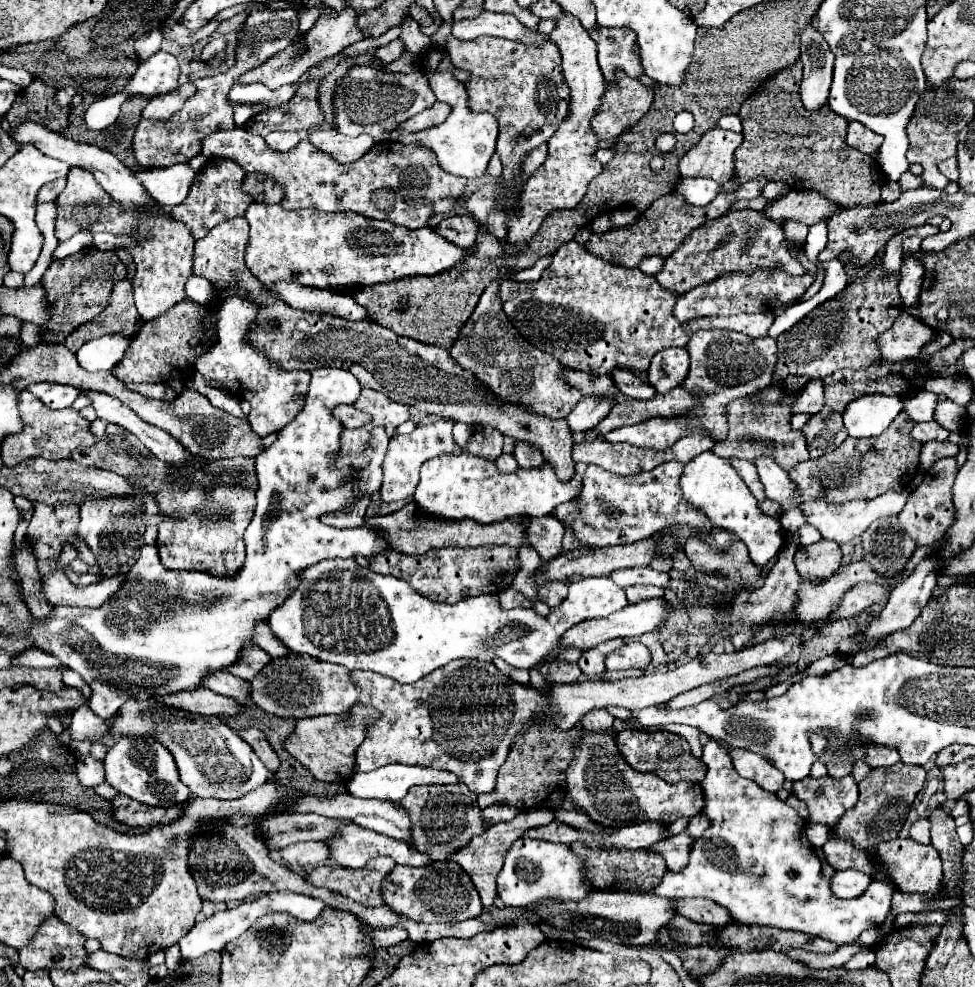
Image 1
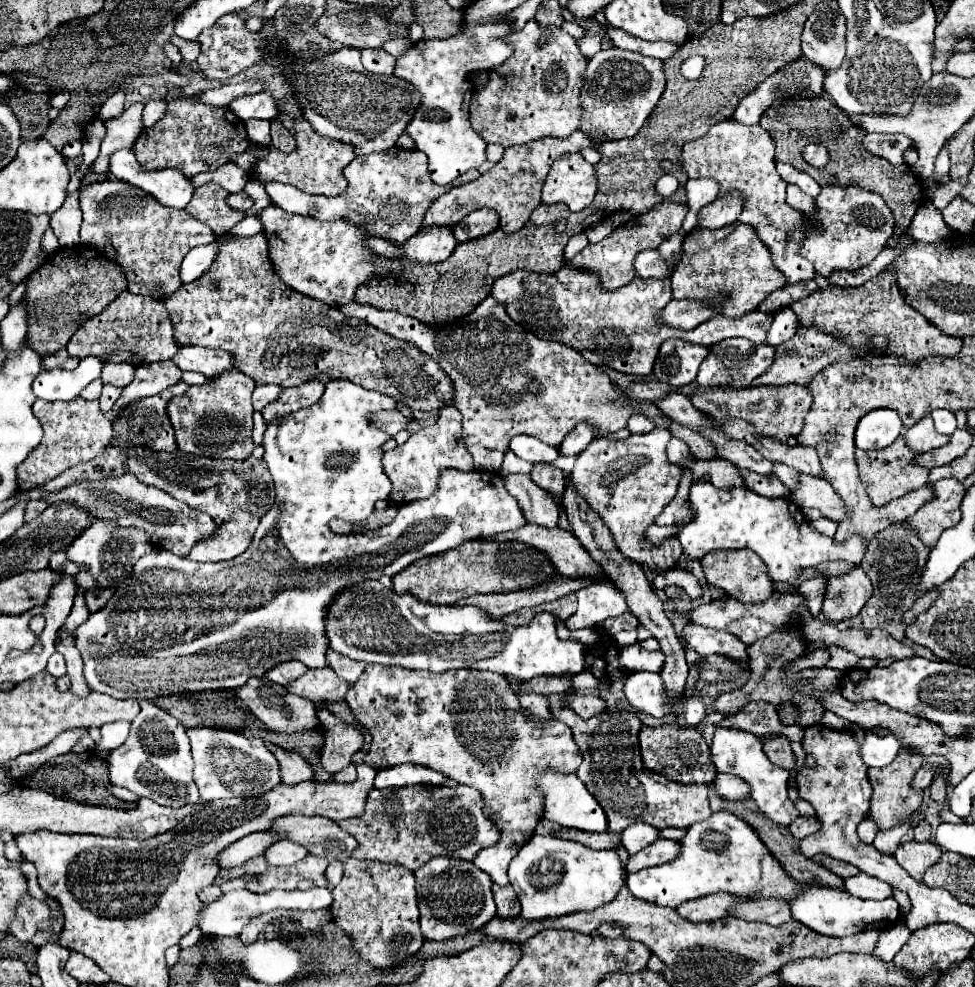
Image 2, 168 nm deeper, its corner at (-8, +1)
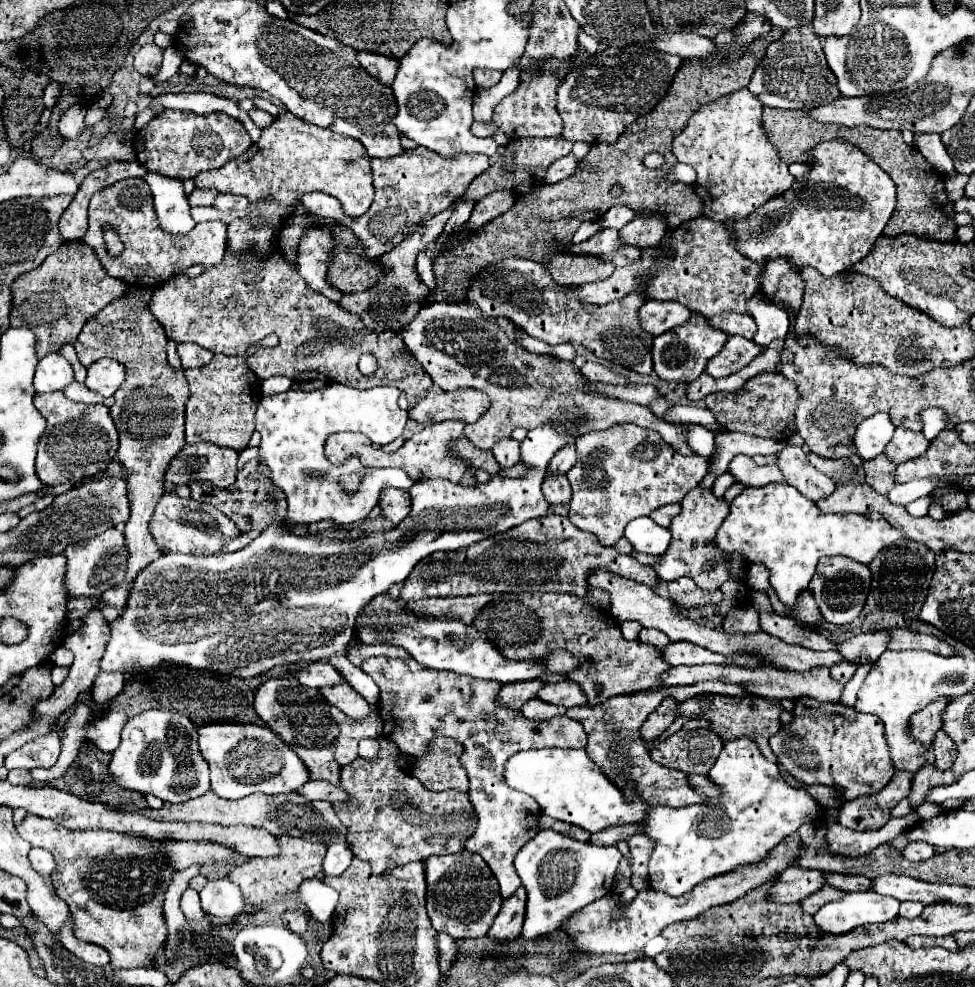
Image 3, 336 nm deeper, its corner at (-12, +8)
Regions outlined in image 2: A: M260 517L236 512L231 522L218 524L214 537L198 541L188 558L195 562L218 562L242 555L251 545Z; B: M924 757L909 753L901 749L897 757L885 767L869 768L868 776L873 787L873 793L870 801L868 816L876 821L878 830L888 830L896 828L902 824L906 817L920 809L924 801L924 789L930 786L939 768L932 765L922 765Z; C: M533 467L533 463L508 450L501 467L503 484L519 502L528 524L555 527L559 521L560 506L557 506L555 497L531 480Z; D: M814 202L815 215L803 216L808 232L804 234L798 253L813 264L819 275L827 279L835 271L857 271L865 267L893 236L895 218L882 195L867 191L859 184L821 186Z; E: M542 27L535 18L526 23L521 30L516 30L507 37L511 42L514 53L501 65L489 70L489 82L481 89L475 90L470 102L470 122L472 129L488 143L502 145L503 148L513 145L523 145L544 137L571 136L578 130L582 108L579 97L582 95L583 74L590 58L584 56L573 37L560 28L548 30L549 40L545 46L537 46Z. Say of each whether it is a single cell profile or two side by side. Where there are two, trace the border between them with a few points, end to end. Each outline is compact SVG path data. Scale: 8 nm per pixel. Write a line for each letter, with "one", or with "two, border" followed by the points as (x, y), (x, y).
A: one
B: two, border (922, 765), (914, 773), (910, 781), (913, 788), (922, 790)
C: two, border (501, 473), (516, 472), (529, 474)
D: one
E: one

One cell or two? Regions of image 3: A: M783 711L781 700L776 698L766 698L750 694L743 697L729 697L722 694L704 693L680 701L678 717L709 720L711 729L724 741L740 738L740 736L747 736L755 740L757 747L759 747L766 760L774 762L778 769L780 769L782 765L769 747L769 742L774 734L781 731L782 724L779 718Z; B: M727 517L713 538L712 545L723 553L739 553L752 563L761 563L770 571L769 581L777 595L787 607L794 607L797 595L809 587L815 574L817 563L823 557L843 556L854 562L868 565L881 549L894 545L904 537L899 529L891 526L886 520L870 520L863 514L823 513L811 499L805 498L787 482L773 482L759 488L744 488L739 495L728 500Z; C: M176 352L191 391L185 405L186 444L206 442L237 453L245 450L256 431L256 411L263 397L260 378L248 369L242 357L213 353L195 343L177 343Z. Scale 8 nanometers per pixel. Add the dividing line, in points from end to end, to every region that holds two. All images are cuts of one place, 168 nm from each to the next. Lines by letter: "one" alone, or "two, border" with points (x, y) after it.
A: one
B: one
C: two, border (215, 353), (206, 364), (184, 369)

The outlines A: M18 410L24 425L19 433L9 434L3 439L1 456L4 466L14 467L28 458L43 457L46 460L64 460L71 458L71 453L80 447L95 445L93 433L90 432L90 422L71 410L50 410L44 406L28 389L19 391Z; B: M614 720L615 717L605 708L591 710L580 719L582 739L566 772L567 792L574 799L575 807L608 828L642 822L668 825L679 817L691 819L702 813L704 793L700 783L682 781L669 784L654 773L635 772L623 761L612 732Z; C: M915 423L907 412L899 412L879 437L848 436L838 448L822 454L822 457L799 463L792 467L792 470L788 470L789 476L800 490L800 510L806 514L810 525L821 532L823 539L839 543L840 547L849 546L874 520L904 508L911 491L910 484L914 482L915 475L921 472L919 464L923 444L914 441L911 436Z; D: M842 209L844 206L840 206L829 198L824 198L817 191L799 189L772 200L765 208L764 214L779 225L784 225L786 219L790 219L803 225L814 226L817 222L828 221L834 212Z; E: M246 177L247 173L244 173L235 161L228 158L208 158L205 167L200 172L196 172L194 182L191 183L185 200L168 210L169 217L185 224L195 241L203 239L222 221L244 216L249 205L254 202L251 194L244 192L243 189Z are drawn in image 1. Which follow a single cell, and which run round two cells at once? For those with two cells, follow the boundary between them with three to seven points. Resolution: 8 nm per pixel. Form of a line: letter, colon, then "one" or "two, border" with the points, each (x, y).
A: one
B: two, border (582, 729), (584, 728), (592, 733), (612, 733)
C: two, border (909, 489), (889, 490), (871, 499), (837, 503), (824, 498), (801, 500)
D: one
E: one

